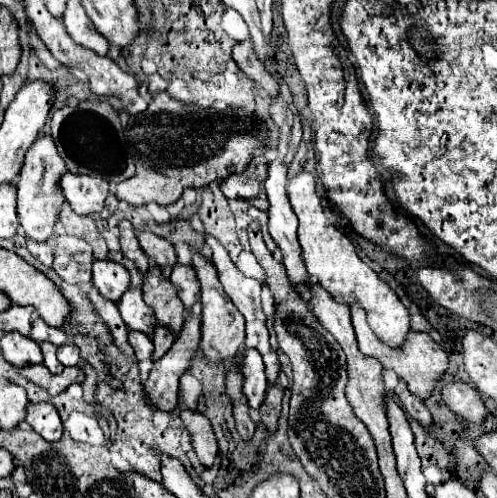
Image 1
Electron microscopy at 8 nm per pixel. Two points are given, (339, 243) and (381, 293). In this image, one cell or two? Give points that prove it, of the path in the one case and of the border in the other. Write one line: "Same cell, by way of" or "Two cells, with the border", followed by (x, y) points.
Same cell, by way of (353, 270)

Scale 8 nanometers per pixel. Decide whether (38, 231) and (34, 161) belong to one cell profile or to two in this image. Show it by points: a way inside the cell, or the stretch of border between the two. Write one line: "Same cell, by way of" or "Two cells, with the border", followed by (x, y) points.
Same cell, by way of (34, 232), (31, 220), (29, 204), (38, 171)

